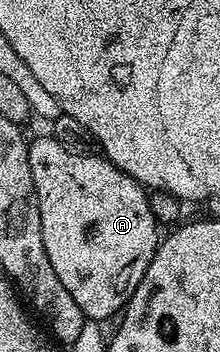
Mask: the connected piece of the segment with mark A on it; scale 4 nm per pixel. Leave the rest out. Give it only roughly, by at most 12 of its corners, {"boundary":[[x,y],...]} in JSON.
{"boundary":[[29,140],[43,247],[90,321],[157,253],[146,189]]}

